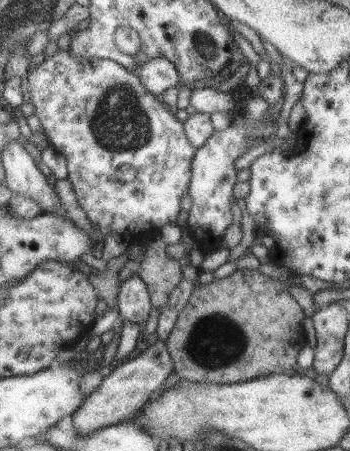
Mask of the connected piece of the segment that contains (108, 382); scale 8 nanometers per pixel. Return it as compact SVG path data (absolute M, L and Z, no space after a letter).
M157 340L148 345L133 359L126 359L112 367L108 375L102 377L100 384L86 394L82 404L71 414L71 425L80 435L86 435L98 428L111 424L131 422L132 417L146 404L152 392L170 374L172 361L165 340Z

